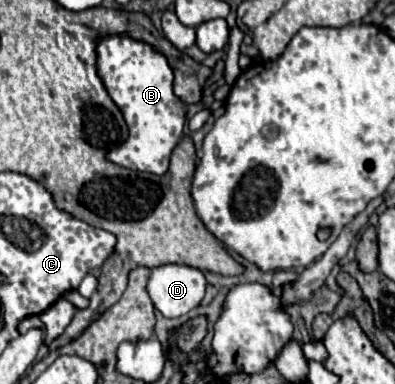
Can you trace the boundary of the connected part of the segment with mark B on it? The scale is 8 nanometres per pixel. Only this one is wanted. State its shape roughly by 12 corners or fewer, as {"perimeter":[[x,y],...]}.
{"perimeter":[[128,36],[98,42],[98,74],[128,124],[108,154],[162,176],[186,124],[172,68]]}

